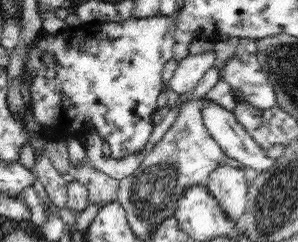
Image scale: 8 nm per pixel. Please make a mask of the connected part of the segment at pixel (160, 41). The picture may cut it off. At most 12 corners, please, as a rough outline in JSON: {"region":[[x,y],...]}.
{"region":[[170,17],[83,23],[29,46],[47,140],[145,148]]}

